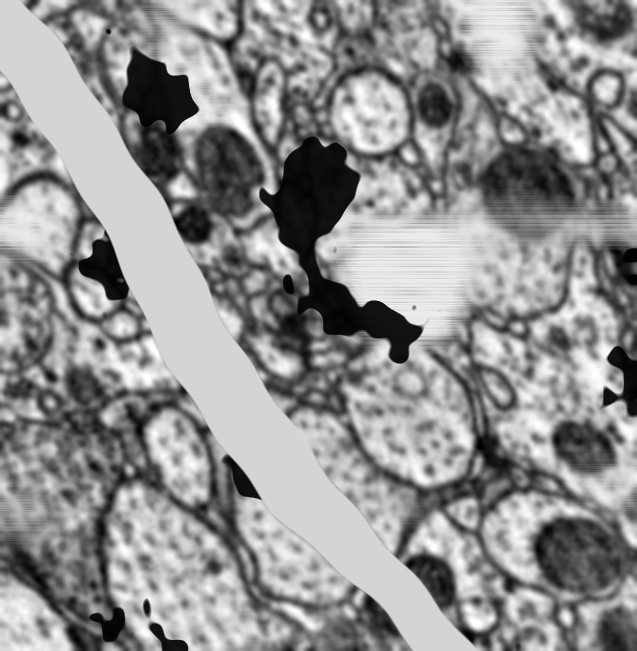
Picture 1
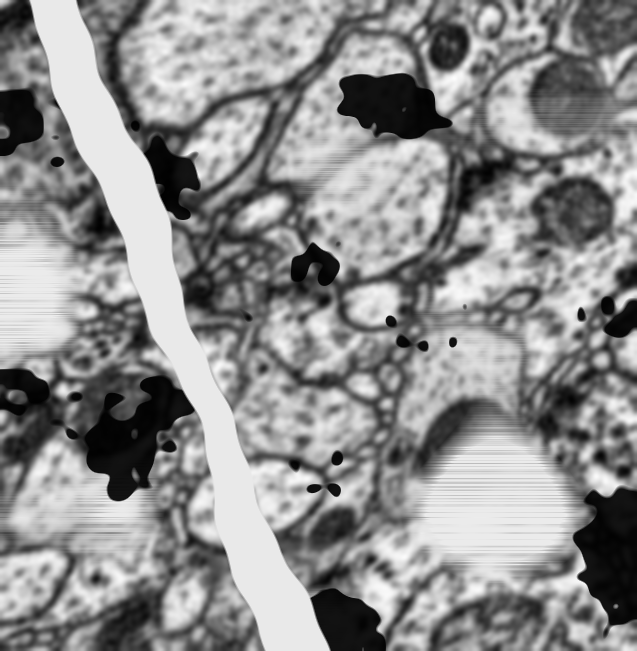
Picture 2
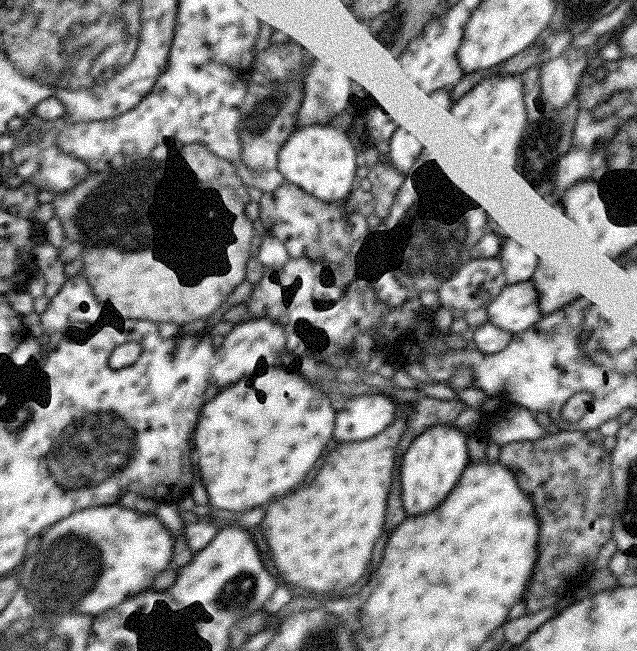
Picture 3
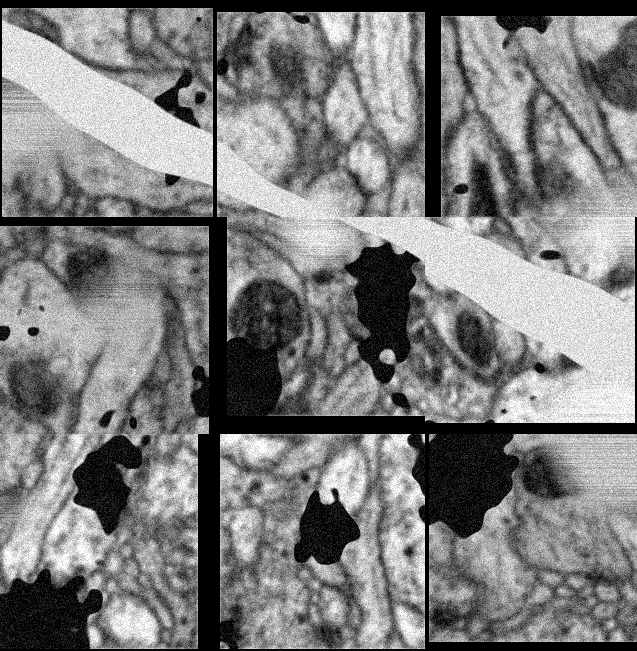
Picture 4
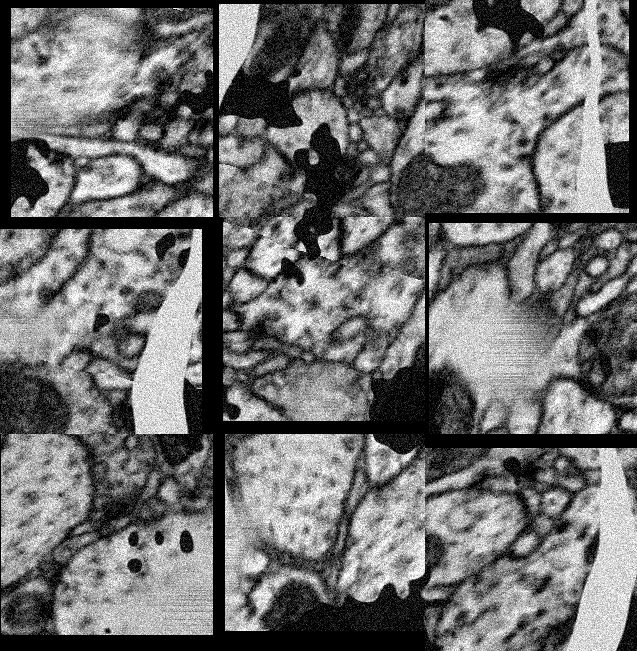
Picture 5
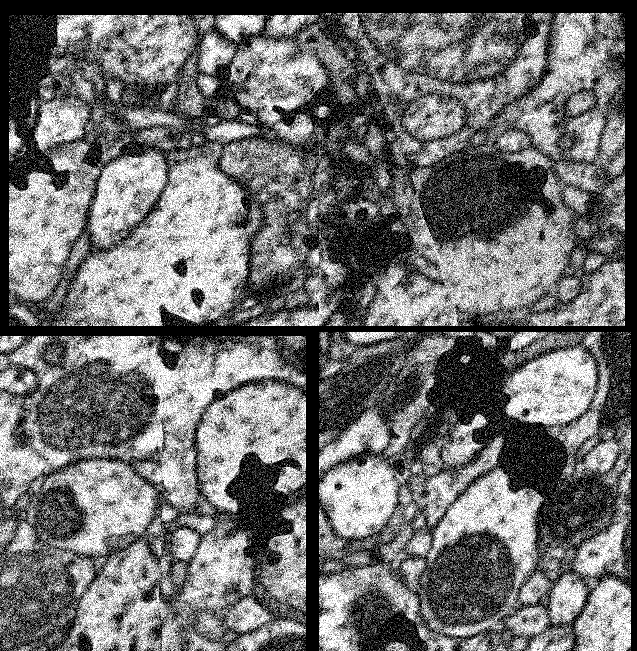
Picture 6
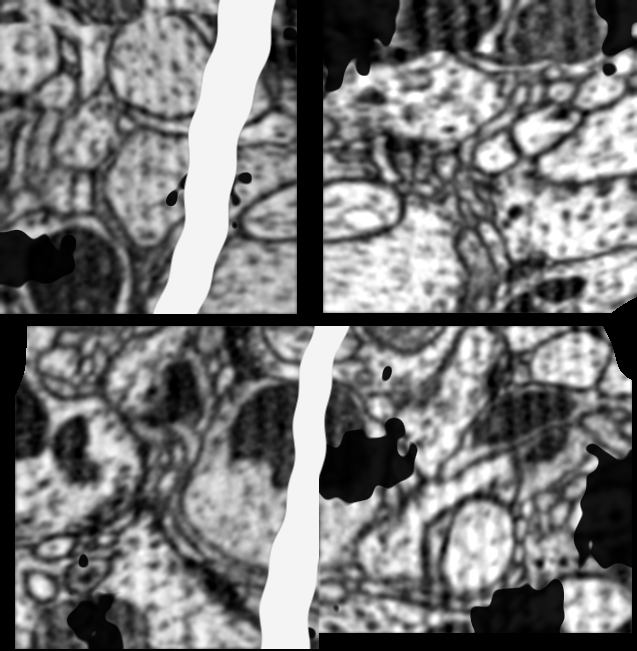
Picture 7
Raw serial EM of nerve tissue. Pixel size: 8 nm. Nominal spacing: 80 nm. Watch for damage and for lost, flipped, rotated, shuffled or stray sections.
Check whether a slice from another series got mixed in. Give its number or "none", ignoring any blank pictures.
4

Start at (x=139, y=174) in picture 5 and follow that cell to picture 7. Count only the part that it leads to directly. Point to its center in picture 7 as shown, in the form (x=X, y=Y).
(x=277, y=129)

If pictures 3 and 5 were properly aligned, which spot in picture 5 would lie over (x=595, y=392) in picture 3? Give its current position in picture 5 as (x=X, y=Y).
(x=357, y=324)

